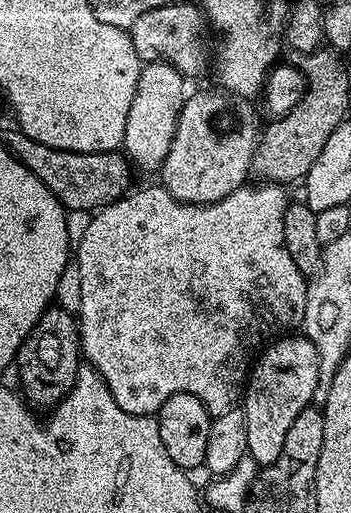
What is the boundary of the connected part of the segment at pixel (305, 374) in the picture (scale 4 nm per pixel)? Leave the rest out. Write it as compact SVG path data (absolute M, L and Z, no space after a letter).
M280 336L254 359L241 408L249 424L248 455L256 467L273 464L281 456L285 435L297 415L315 401L319 357L317 348L305 336Z

